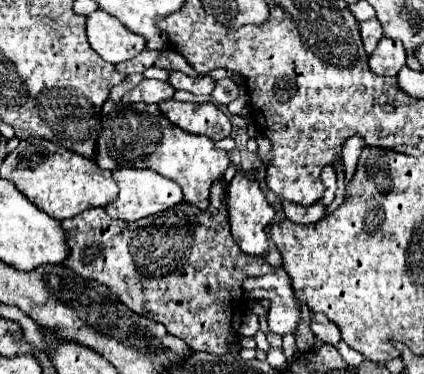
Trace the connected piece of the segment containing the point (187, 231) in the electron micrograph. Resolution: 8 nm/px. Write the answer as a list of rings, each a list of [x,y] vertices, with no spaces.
[[[225,178],[215,180],[211,202],[205,212],[201,212],[201,208],[193,208],[189,202],[181,202],[177,208],[169,208],[133,224],[109,218],[103,208],[89,208],[89,212],[81,212],[81,216],[63,220],[61,226],[71,250],[63,264],[87,280],[105,284],[127,308],[161,322],[173,336],[183,338],[191,348],[217,356],[227,354],[229,344],[239,338],[241,320],[249,310],[241,282],[245,278],[273,272],[273,266],[263,258],[245,256],[245,252],[237,248],[229,232],[229,206],[225,200],[227,186]]]

